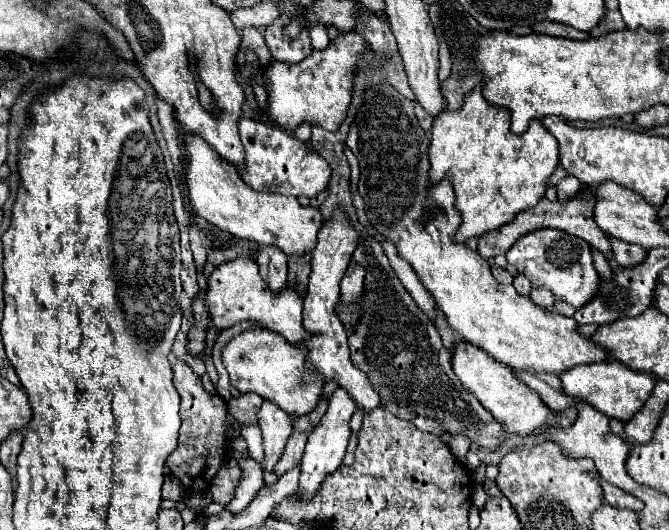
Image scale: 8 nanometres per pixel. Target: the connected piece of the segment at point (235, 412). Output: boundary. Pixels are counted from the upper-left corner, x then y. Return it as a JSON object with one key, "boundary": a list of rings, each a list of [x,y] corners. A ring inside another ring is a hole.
{"boundary":[[[249,392],[249,394],[241,394],[239,398],[231,398],[227,406],[229,406],[229,414],[237,418],[239,424],[253,424],[257,422],[257,410],[261,408],[261,402],[263,402],[261,396]]]}

